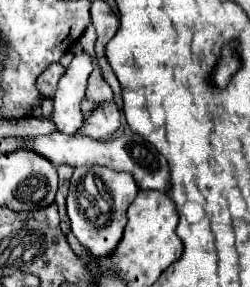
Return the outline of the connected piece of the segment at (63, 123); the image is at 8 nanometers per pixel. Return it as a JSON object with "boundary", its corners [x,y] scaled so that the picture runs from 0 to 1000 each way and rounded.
{"boundary":[[[312,174],[296,188],[296,209],[264,237],[264,258],[240,272],[224,328],[208,341],[216,390],[192,404],[200,425],[216,425],[232,460],[304,467],[312,439],[328,439],[328,383],[320,355],[344,321],[344,286],[368,258],[376,216],[336,188],[336,174]]]}

